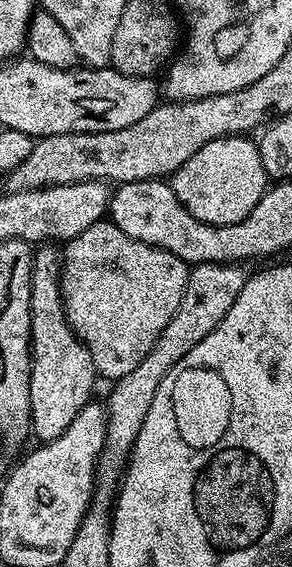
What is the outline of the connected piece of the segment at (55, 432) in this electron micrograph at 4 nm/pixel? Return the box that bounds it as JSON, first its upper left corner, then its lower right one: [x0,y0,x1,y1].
[29,246,99,442]

